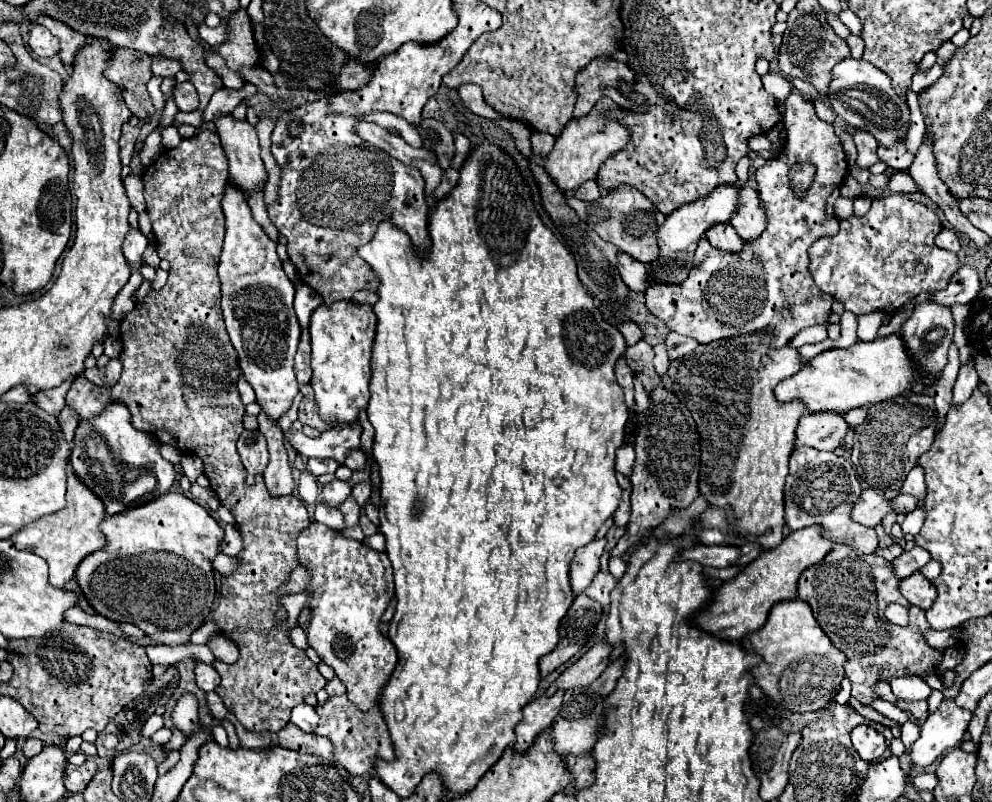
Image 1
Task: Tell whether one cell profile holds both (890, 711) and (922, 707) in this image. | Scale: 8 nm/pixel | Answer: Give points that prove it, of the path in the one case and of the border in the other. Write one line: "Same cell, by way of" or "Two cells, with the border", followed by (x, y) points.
Two cells, with the border (896, 706), (898, 708), (901, 708), (903, 711), (912, 714), (912, 716), (914, 716), (914, 718), (917, 719), (919, 724)

